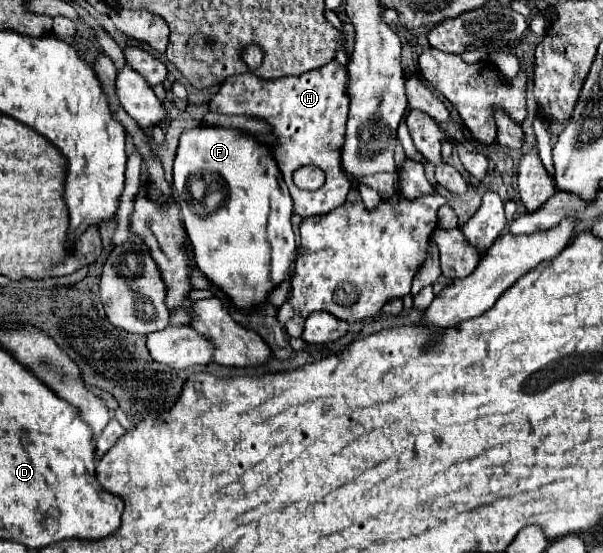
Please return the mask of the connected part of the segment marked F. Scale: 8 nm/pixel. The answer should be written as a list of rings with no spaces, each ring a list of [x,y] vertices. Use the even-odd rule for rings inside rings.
[[[197,126],[185,130],[179,138],[173,164],[173,184],[199,270],[225,294],[229,294],[237,308],[253,308],[261,302],[267,302],[267,292],[293,276],[293,264],[297,256],[295,234],[291,228],[293,200],[285,188],[285,182],[281,180],[277,160],[269,156],[269,148],[265,148],[263,142],[243,130],[229,130],[221,126]],[[215,182],[217,208],[203,202],[203,196],[213,190],[211,184]]]

